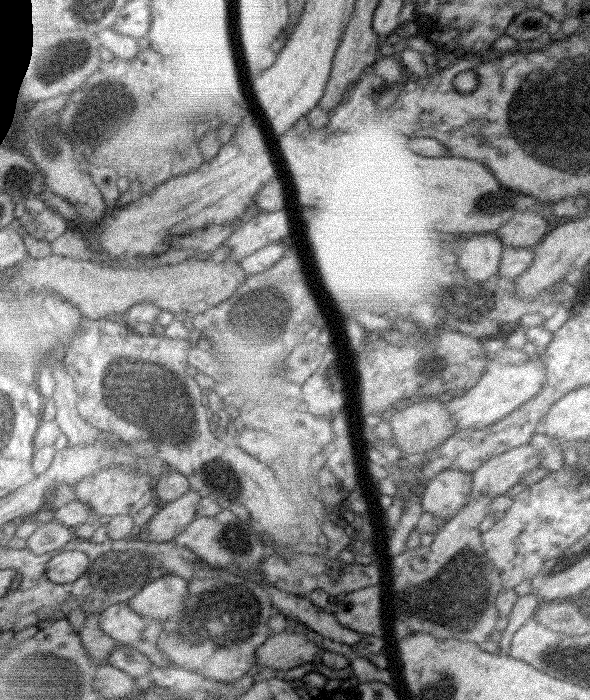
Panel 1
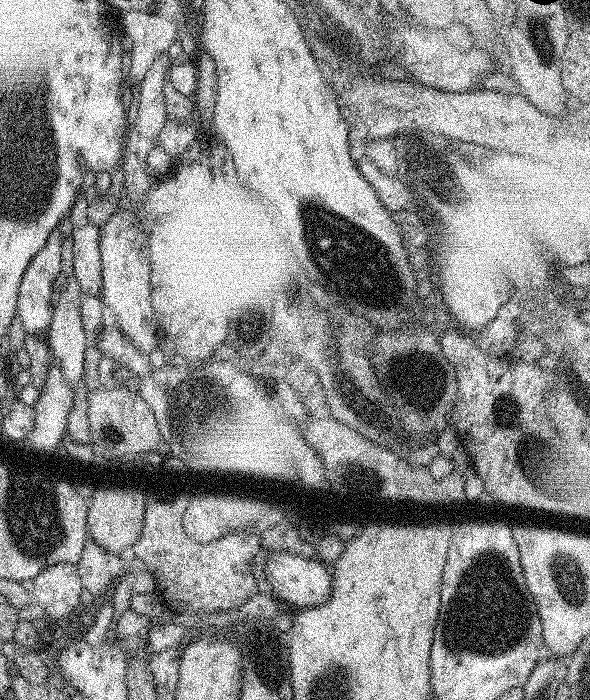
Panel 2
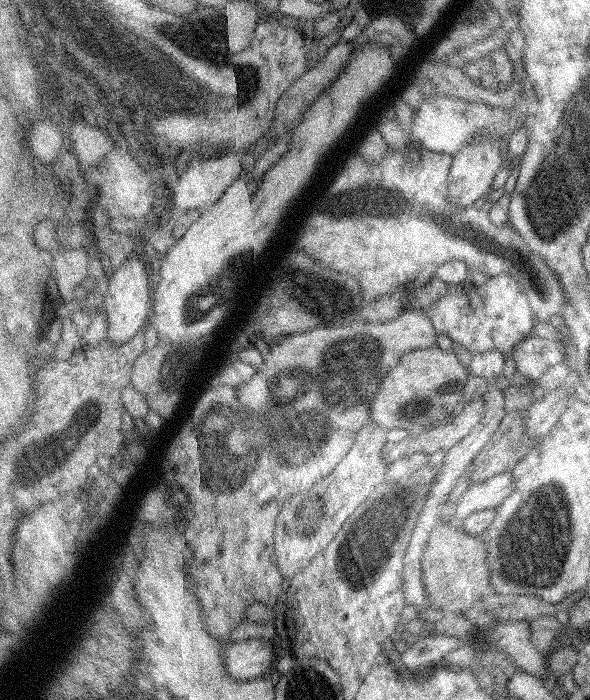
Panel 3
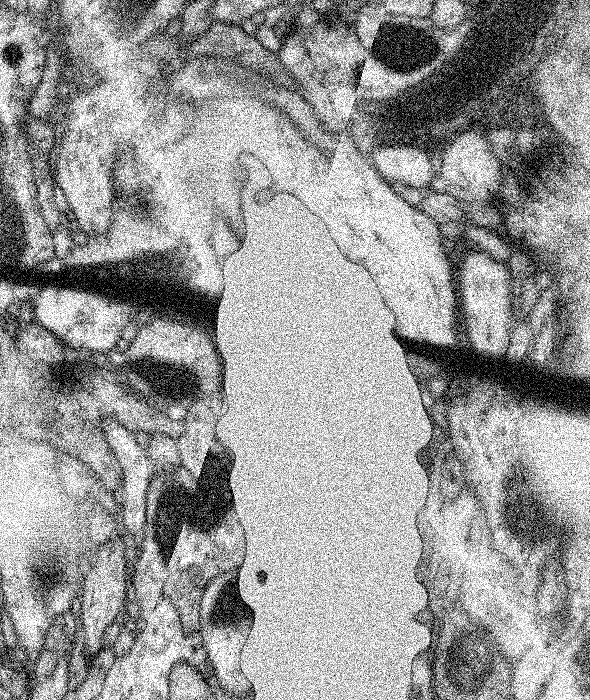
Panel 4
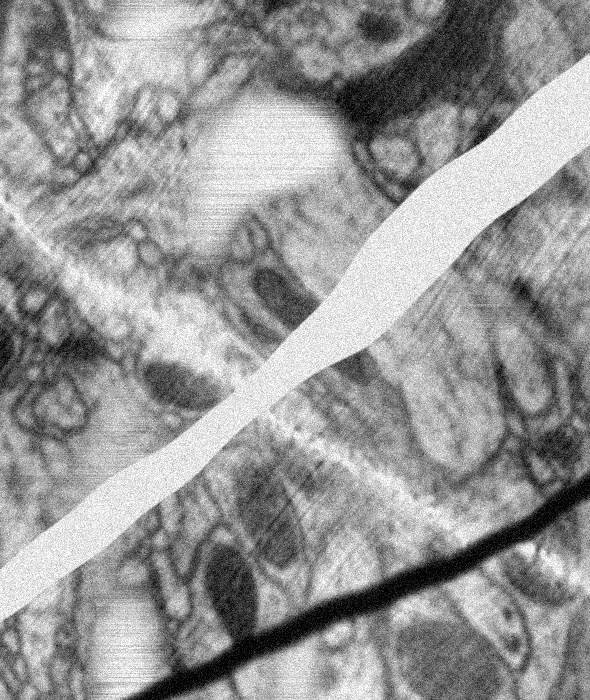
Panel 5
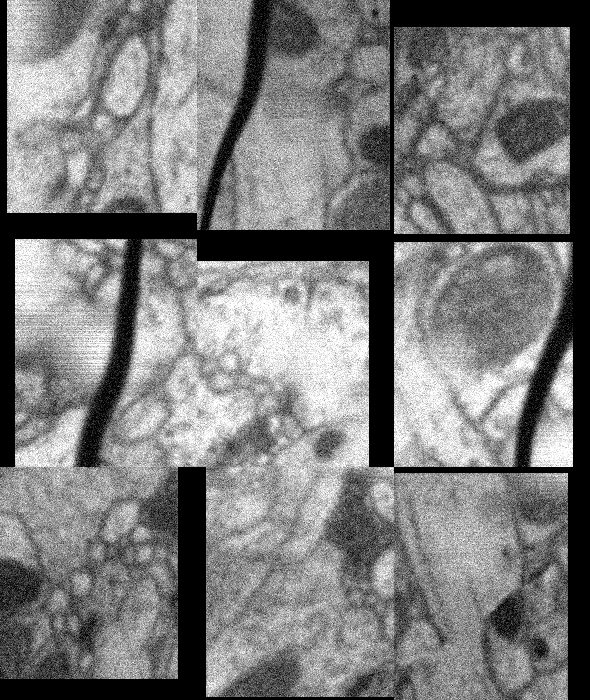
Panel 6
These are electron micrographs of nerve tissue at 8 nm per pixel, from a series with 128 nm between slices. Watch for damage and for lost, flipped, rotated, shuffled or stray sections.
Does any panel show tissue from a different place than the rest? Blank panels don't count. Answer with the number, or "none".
1

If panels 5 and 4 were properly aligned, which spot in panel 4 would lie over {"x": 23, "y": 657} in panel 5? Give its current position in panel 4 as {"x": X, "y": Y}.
{"x": 20, "y": 652}

